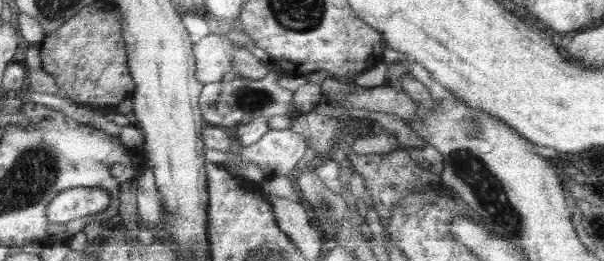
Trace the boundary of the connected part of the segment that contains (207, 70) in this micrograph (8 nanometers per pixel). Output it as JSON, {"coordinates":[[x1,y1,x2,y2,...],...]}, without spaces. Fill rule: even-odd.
{"coordinates":[[215,32,191,44,196,80,202,85,222,80,222,75,231,69,230,53,233,45,230,39]]}

